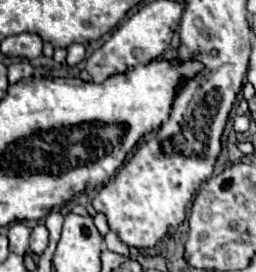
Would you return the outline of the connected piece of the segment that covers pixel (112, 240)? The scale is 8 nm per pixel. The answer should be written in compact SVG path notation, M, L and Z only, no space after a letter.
M110 230L110 232L104 236L104 242L106 242L106 246L108 246L112 252L118 252L118 254L124 254L124 256L130 254L130 252L128 252L128 246L118 238L118 234L114 234L114 230Z

